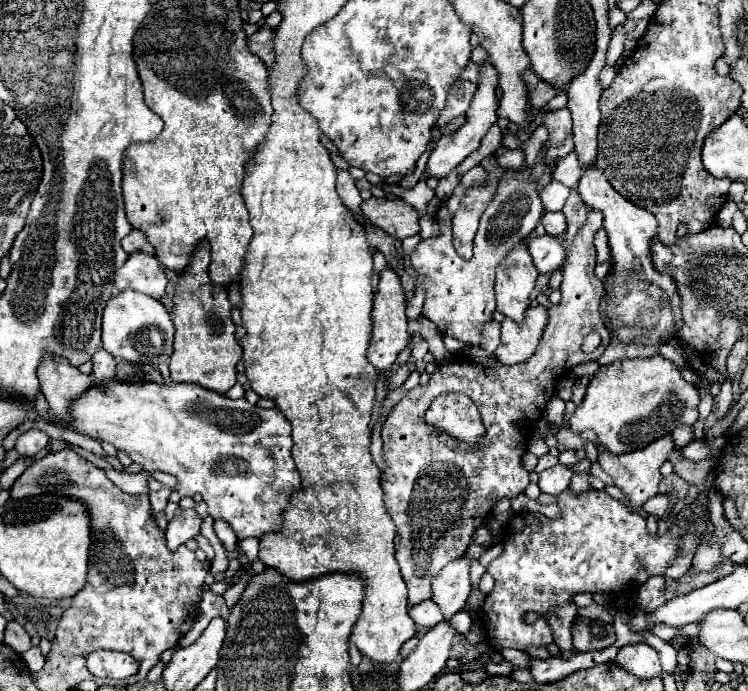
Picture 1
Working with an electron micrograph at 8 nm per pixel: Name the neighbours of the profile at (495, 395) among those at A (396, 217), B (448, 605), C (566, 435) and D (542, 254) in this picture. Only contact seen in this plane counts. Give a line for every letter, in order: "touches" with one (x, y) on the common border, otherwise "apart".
A: apart
B: touches (444, 566)
C: apart
D: touches (566, 257)

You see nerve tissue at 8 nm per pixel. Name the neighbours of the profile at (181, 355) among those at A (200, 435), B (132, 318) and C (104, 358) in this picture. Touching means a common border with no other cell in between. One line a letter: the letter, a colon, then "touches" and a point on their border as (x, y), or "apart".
A: touches (199, 386)
B: touches (174, 337)
C: apart

